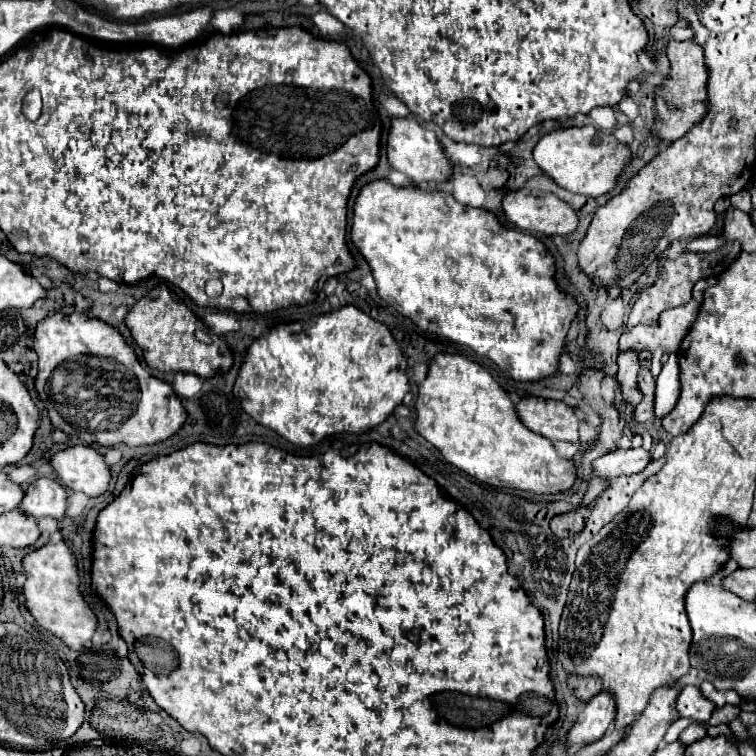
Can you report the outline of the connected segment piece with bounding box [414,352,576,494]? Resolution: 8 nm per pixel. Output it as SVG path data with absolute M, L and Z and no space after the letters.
M438 352L428 362L428 374L426 380L418 386L414 412L416 412L414 420L416 432L424 436L432 446L436 446L450 464L464 470L476 480L482 480L492 486L520 488L534 494L554 494L568 490L576 478L574 462L560 458L548 438L528 430L520 422L514 404L510 402L508 394L498 386L498 382L490 376L490 372L460 354Z

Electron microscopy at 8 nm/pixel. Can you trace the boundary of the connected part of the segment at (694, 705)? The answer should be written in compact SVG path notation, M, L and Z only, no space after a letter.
M684 686L676 698L676 710L684 718L694 718L700 722L708 722L714 712L714 702L702 696L698 686Z

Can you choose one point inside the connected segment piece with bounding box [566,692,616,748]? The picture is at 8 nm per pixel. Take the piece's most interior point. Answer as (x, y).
(599, 712)

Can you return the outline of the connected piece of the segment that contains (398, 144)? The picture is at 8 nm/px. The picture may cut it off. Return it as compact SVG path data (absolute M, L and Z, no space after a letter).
M392 118L390 120L390 130L386 138L386 156L394 170L406 174L416 184L426 184L426 182L442 184L454 172L454 164L444 156L436 132L424 128L414 118Z

